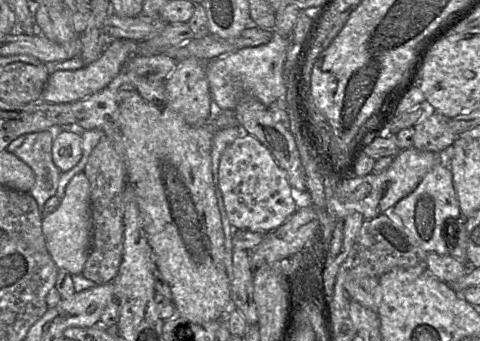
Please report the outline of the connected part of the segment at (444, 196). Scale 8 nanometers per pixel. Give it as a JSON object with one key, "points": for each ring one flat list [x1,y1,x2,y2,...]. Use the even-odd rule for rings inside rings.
{"points":[[441,161,433,166,418,186,399,200,390,212,401,219,409,237,425,252,448,255,449,251,443,236,444,224,448,219,456,219,461,215,449,167]]}

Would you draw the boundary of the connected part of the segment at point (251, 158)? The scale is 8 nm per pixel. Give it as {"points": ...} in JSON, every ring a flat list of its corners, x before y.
{"points":[[243,131,222,153,218,168,219,189,231,226,268,233,283,224,296,210,296,192,270,151,256,137]]}

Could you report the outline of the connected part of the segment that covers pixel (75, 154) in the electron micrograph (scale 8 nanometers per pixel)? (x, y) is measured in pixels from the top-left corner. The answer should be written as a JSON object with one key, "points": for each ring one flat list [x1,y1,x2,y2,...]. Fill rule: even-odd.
{"points":[[60,131,52,142,52,160,61,172,72,169,81,159,81,136,70,131]]}

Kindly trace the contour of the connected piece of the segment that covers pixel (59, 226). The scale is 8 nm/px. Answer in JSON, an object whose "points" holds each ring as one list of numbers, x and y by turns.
{"points":[[84,172,71,178,59,206,42,217,42,232,46,250,57,268,71,275,81,274,90,251,92,236,90,184]]}

